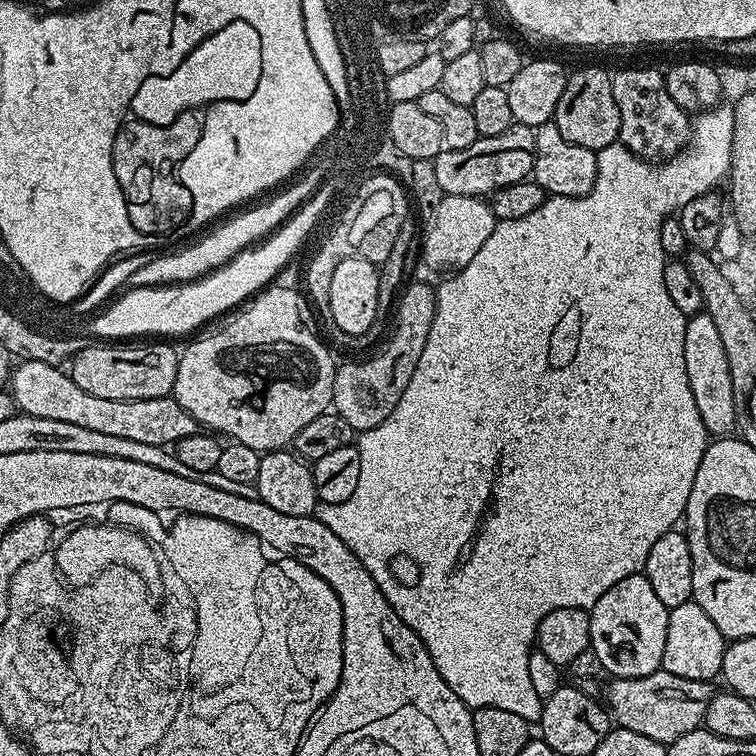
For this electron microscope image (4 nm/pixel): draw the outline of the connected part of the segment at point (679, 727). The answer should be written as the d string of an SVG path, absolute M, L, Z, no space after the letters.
M663 670L642 678L617 676L607 682L606 707L615 727L634 730L634 734L646 734L646 738L654 738L654 742L665 746L703 725L714 695L713 685L709 681L678 678L678 674Z

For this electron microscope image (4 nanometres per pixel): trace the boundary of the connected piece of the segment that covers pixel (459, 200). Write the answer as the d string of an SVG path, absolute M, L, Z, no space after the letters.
M443 195L434 216L427 219L428 226L422 244L422 256L425 264L434 270L452 272L464 268L478 254L483 243L498 223L491 205L481 197L468 195Z

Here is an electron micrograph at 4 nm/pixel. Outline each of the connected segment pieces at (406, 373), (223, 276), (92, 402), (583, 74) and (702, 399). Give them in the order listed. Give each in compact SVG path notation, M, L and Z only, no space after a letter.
M412 284L406 288L399 293L394 304L396 329L393 330L388 345L377 356L372 356L361 364L341 363L336 369L331 407L339 416L346 418L353 433L368 432L378 426L378 422L386 422L386 418L390 418L394 406L398 406L398 398L402 398L402 390L410 386L418 358L422 358L422 346L426 346L426 338L430 338L430 326L436 313L433 285Z
M249 248L247 252L239 252L230 262L226 262L221 268L200 280L169 284L165 287L133 288L125 291L125 296L121 300L113 299L99 315L91 317L91 335L96 338L172 338L168 336L184 335L187 337L224 313L240 307L260 289L269 287L279 270L280 260L272 260L272 256L264 256L264 252L254 252Z
M26 360L17 363L10 373L10 391L12 401L25 416L54 418L54 422L86 426L86 430L110 434L115 440L146 442L146 446L168 448L198 431L196 419L186 414L186 410L182 410L172 396L141 400L97 398L95 394L86 394L86 390L81 390L78 382L74 382L63 367L46 362Z
M580 68L577 72L569 71L567 77L554 117L562 138L566 138L566 142L574 142L574 146L586 146L586 150L595 153L617 143L620 139L620 118L611 90L611 75L600 68Z
M707 314L688 317L686 326L686 378L690 378L690 394L694 394L694 406L702 414L702 422L709 434L723 438L736 428L734 410L734 386L730 382L730 366L726 360L726 350L718 330L714 327L714 318Z

